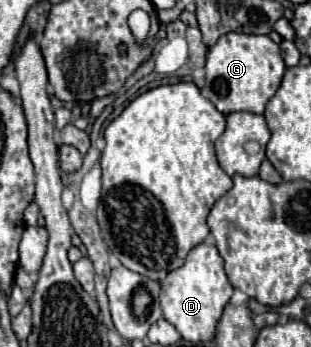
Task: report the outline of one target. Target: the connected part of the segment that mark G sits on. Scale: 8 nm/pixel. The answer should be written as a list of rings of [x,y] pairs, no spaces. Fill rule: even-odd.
[[[230,32],[226,36],[220,36],[220,40],[208,50],[206,84],[202,88],[202,96],[208,98],[224,116],[232,112],[262,114],[268,100],[280,88],[284,72],[286,64],[280,46],[268,36],[248,36]]]

